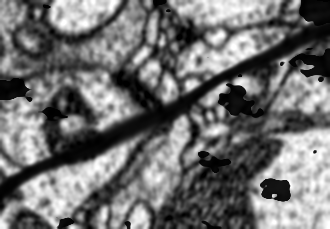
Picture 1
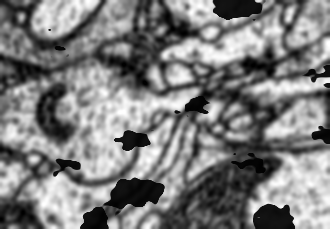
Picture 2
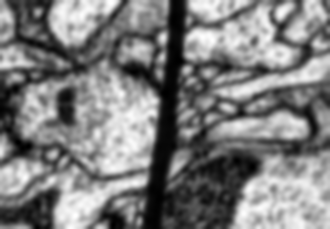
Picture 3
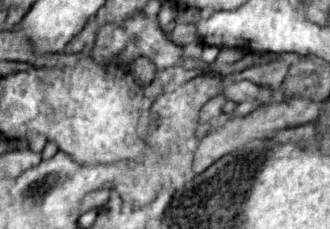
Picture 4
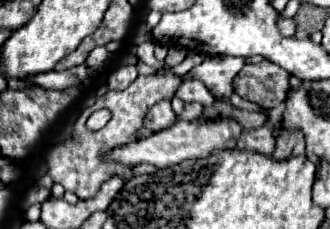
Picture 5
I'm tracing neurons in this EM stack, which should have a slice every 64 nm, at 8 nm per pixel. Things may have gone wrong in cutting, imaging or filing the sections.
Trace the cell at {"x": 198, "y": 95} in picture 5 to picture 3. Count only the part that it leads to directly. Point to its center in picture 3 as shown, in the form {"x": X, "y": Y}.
{"x": 116, "y": 125}

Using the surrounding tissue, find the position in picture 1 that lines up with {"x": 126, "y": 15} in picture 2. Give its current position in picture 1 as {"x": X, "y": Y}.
{"x": 138, "y": 30}

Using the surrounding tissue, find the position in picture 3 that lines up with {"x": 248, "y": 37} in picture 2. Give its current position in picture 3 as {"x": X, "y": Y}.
{"x": 228, "y": 33}

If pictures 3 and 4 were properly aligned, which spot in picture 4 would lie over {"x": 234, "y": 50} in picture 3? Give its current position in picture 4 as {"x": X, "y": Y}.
{"x": 256, "y": 32}

